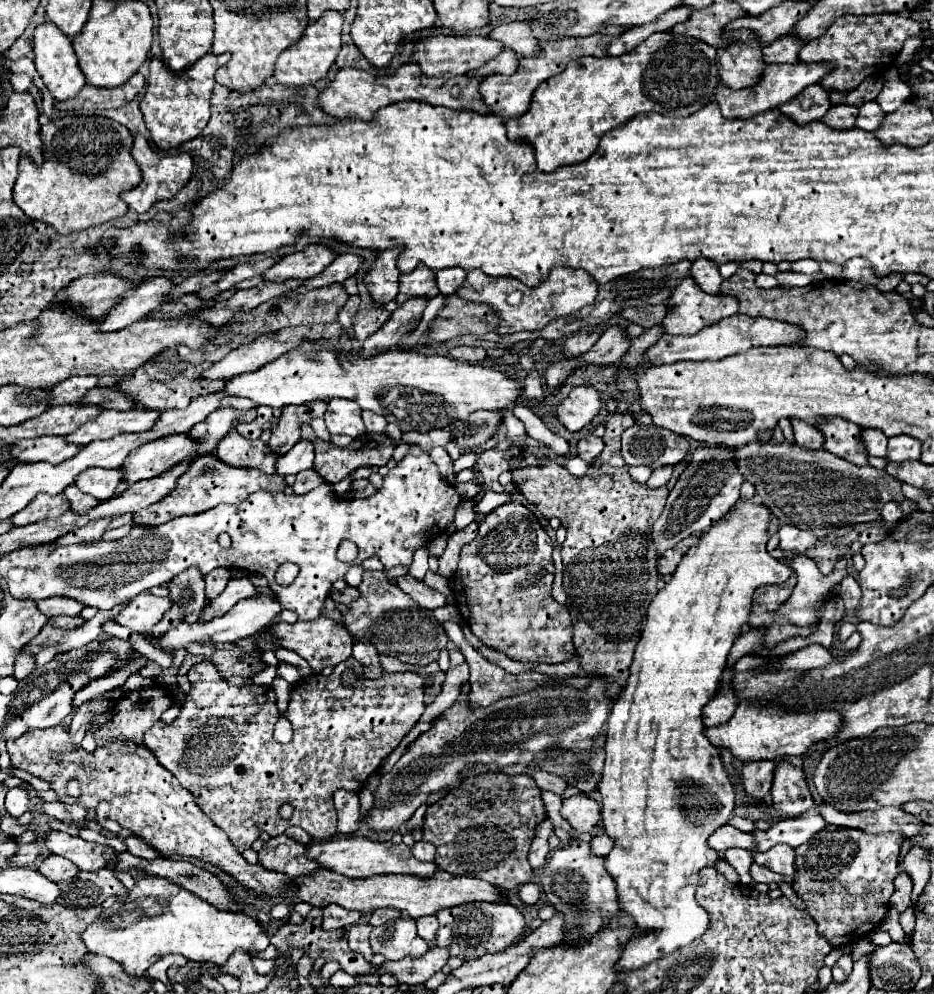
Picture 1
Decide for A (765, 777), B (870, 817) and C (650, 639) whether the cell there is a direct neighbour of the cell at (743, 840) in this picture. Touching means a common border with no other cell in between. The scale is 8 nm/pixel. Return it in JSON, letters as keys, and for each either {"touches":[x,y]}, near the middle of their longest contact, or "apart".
{"A":"apart","B":"apart","C":{"touches":[710,835]}}

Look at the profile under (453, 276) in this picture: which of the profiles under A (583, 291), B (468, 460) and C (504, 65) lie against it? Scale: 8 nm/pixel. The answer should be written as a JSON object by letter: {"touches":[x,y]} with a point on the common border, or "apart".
{"A":{"touches":[462,283]},"B":"apart","C":"apart"}

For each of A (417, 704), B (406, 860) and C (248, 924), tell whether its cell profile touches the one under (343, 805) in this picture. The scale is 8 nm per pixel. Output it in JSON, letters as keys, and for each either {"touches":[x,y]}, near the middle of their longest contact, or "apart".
{"A":{"touches":[335,806]},"B":{"touches":[347,835]},"C":"apart"}

